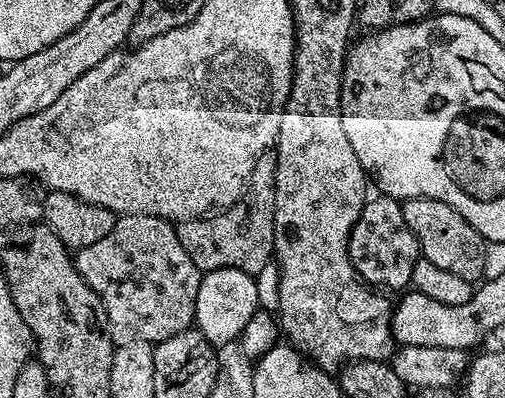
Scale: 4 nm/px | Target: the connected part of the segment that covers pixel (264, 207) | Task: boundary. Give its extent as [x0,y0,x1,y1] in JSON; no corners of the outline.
[175,151,275,275]

